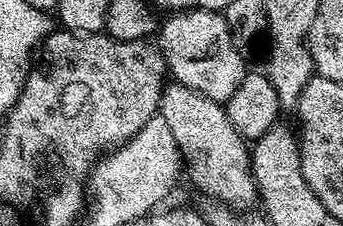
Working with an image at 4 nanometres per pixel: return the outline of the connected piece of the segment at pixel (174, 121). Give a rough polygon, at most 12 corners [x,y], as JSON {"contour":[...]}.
{"contour":[[169,82],[159,114],[187,180],[258,203],[250,145],[218,101]]}

